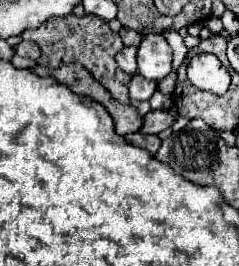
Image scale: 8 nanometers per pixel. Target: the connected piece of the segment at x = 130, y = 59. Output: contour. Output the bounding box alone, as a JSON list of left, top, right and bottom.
[116,46,136,74]

